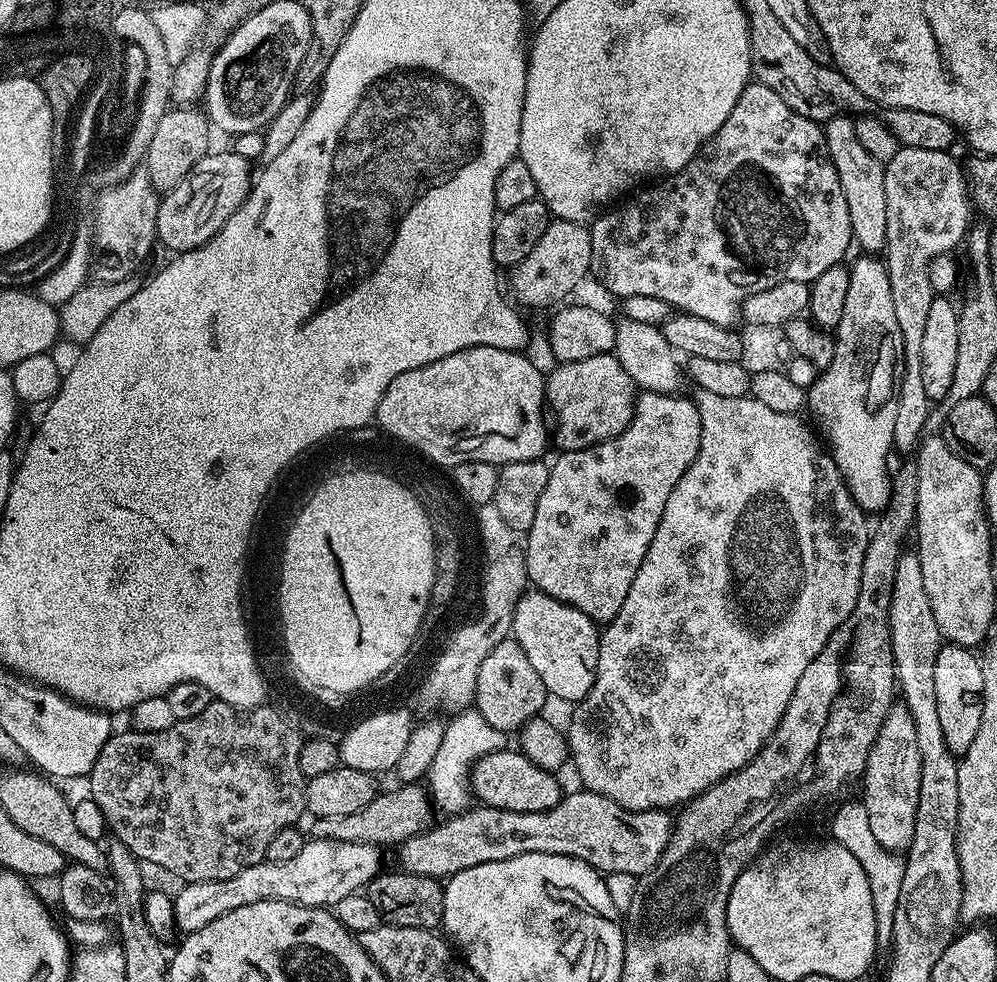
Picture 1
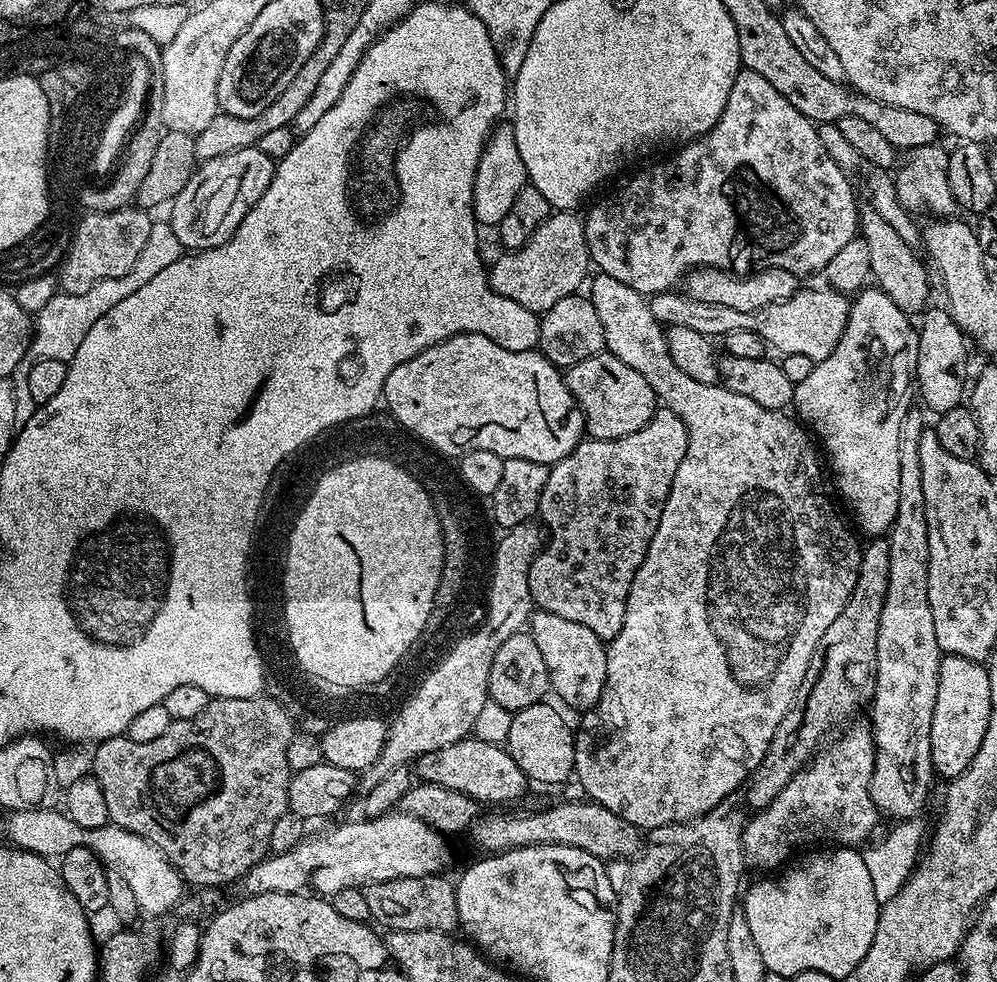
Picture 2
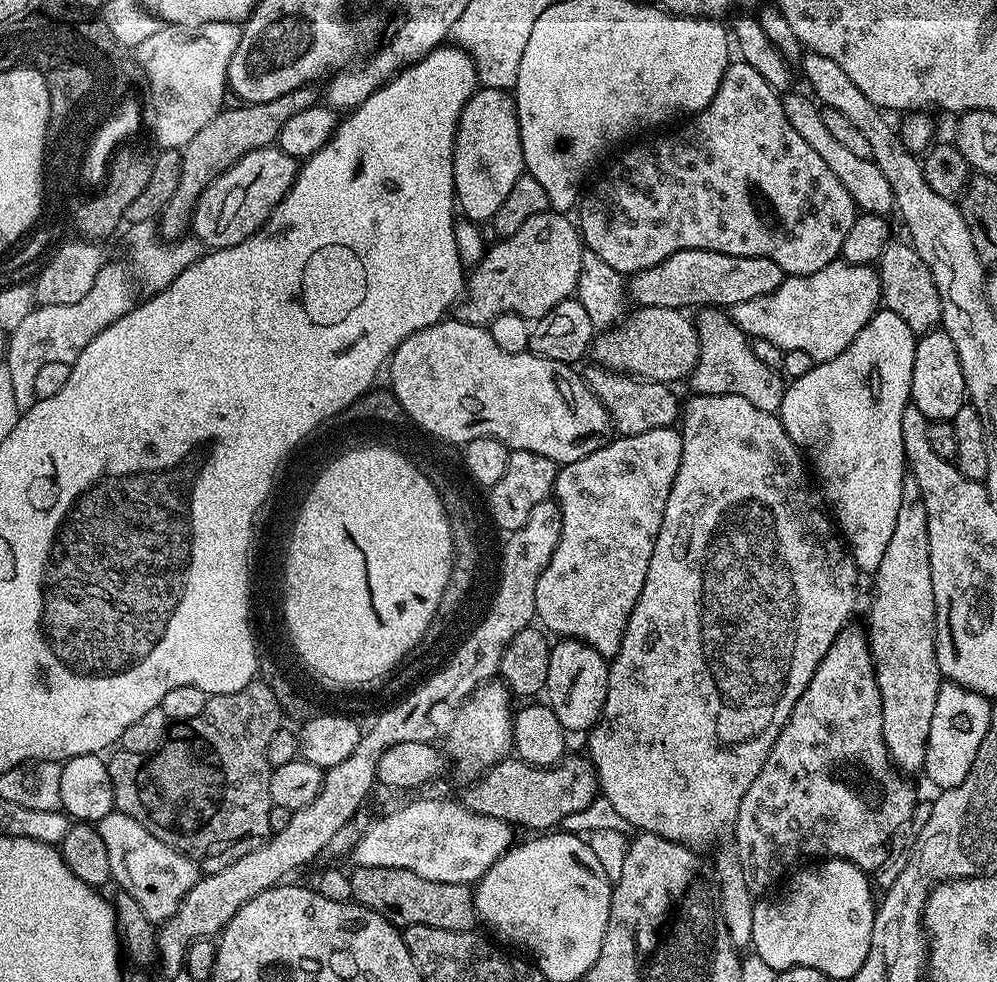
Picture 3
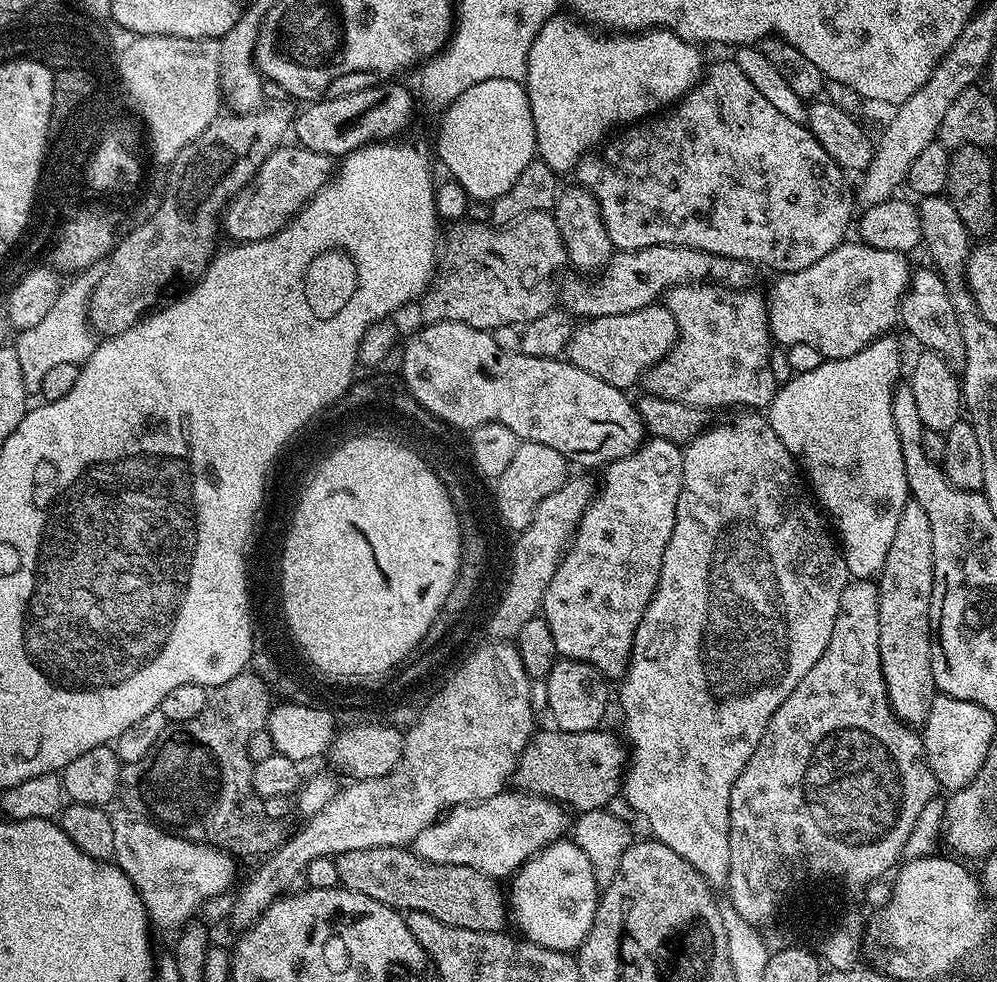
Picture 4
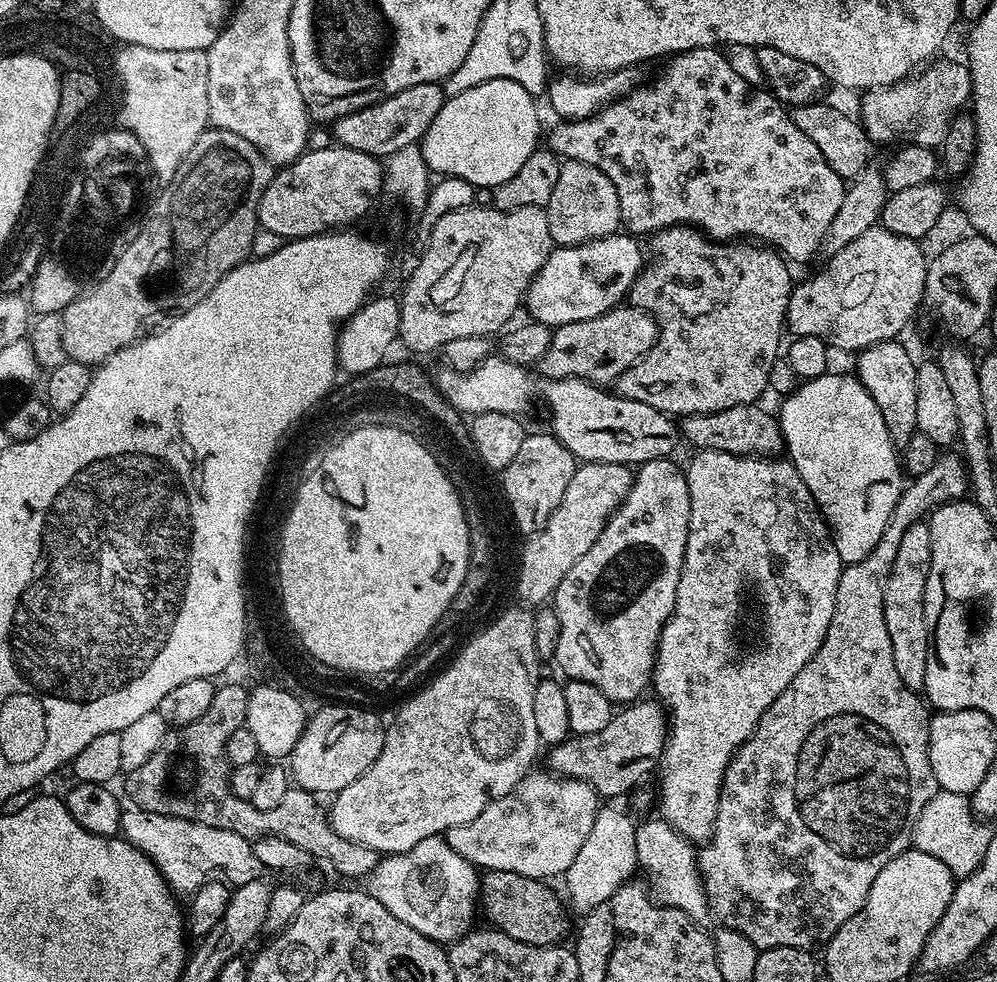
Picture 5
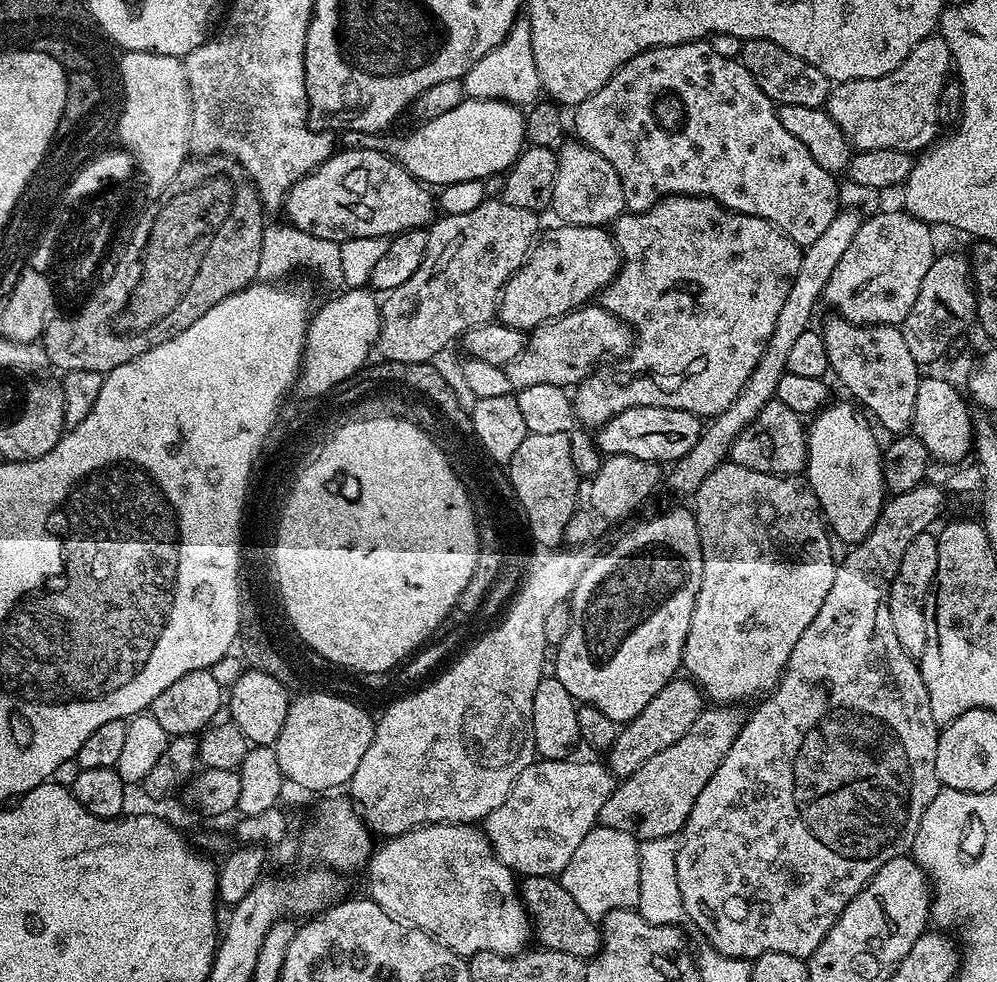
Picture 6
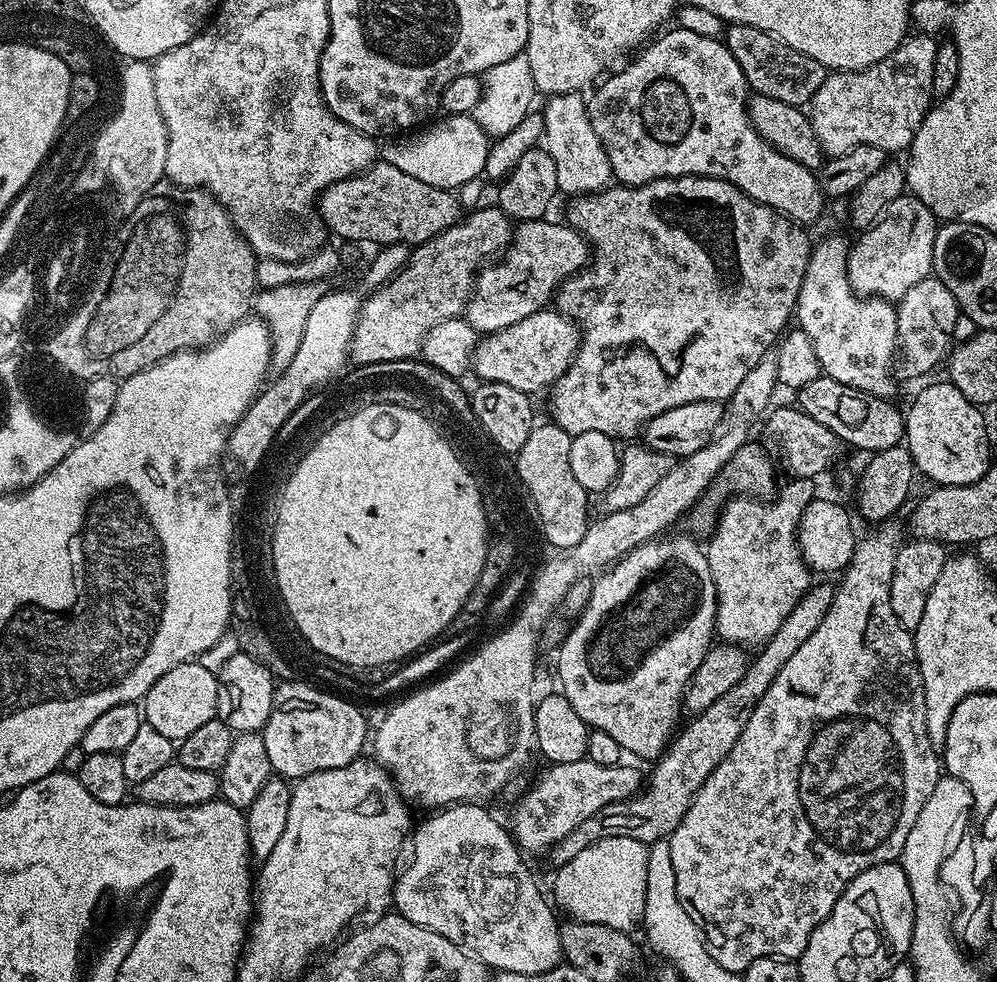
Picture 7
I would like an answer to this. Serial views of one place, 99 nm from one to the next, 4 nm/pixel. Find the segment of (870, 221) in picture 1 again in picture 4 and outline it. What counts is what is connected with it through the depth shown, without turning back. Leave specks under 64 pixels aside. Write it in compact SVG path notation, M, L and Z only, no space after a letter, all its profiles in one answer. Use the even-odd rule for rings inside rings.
M925 266L911 273L908 291L900 299L899 323L902 328L904 324L905 330L921 344L919 347L923 351L938 354L953 372L963 373L966 362L966 342L962 338L962 326L944 279L935 268Z

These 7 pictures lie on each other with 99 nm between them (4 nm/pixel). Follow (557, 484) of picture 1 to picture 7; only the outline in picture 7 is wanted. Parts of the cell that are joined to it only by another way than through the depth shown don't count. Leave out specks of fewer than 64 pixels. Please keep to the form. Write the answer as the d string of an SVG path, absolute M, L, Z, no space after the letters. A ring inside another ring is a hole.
M661 535L655 540L649 540L647 544L640 544L634 550L630 550L622 559L617 560L607 570L601 571L593 582L593 594L590 602L586 603L583 612L575 617L572 629L568 637L560 644L560 653L556 656L556 672L560 675L559 691L569 700L578 717L588 725L589 729L597 728L610 734L614 742L628 755L637 756L640 760L655 762L664 755L664 749L672 743L681 723L680 712L684 702L684 691L688 683L692 681L692 675L702 666L702 658L706 658L708 649L713 647L716 636L716 587L714 578L710 574L710 562L707 551L695 544L697 541L691 535L670 536Z

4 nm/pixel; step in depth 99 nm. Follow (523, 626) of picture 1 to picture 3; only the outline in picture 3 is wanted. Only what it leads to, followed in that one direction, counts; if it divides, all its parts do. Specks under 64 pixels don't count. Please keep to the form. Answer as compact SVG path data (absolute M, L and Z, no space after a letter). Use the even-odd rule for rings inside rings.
M560 638L551 649L550 670L546 674L546 704L552 708L565 733L587 733L604 714L609 661L581 640Z

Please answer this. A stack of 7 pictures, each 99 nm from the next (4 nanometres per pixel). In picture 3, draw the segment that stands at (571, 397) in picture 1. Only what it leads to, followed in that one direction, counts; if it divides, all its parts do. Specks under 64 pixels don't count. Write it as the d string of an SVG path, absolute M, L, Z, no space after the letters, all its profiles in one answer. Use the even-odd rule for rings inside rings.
M591 366L583 369L582 375L588 384L588 389L602 402L602 406L612 419L613 429L619 435L633 436L646 434L646 430L673 427L681 419L682 404L667 384L659 384L653 380L641 380L639 376L630 376L611 372L609 368Z

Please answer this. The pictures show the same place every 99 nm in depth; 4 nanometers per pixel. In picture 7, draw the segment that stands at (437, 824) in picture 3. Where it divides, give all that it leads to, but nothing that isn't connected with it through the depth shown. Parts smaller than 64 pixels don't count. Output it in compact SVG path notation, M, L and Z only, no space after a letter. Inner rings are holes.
M585 758L565 765L552 764L528 788L528 793L516 804L512 812L510 833L516 844L525 853L547 853L570 830L574 830L590 814L598 814L602 806L629 800L642 788L642 772L631 768L627 762L599 764Z

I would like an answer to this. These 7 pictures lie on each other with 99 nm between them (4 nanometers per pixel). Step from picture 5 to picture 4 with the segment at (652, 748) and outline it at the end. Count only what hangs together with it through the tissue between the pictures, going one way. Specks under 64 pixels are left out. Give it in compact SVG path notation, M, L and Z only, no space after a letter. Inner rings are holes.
M605 730L594 732L552 732L537 731L522 750L520 761L516 764L514 784L519 791L532 796L544 796L569 809L576 808L577 813L589 812L595 808L607 809L615 796L621 795L624 787L624 773L630 759L629 749L619 735Z

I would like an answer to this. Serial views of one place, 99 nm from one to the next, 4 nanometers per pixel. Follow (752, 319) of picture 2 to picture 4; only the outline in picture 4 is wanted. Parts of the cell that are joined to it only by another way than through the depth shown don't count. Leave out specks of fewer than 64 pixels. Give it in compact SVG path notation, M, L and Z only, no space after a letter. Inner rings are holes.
M845 242L840 244L834 250L830 250L830 254L826 254L826 258L818 258L818 262L814 262L814 266L806 266L806 270L785 272L775 277L776 285L770 290L767 289L766 299L768 301L768 331L777 345L787 346L798 342L806 342L806 346L814 346L814 350L818 350L825 360L837 360L838 358L850 358L850 354L858 354L858 350L862 350L867 344L874 342L880 336L889 335L893 331L892 327L897 327L900 319L900 299L908 291L908 281L910 279L909 257L902 252L878 250L874 246L863 242L855 243Z

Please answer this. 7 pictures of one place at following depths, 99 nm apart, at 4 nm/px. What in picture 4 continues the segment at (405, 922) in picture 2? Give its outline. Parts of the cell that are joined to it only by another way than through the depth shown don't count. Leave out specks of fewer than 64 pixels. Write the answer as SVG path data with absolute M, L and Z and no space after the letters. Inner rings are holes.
M382 846L366 850L350 850L344 856L335 857L335 862L340 879L339 887L348 888L358 894L366 894L366 898L374 898L401 913L425 912L438 922L466 930L505 931L506 892L503 887L500 889L501 881L497 877L487 876L484 872L457 864L429 864L427 860L420 859L415 851L409 850L407 847Z

